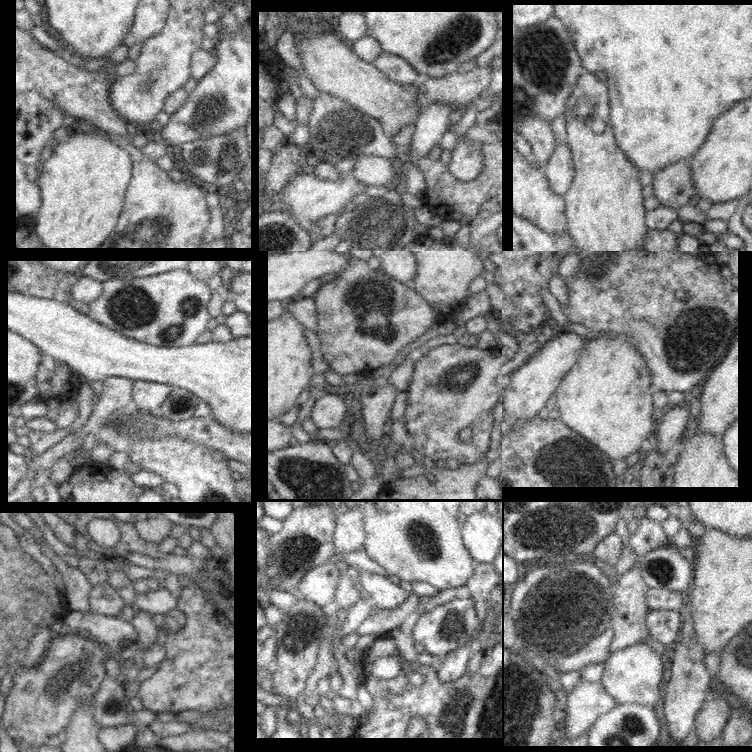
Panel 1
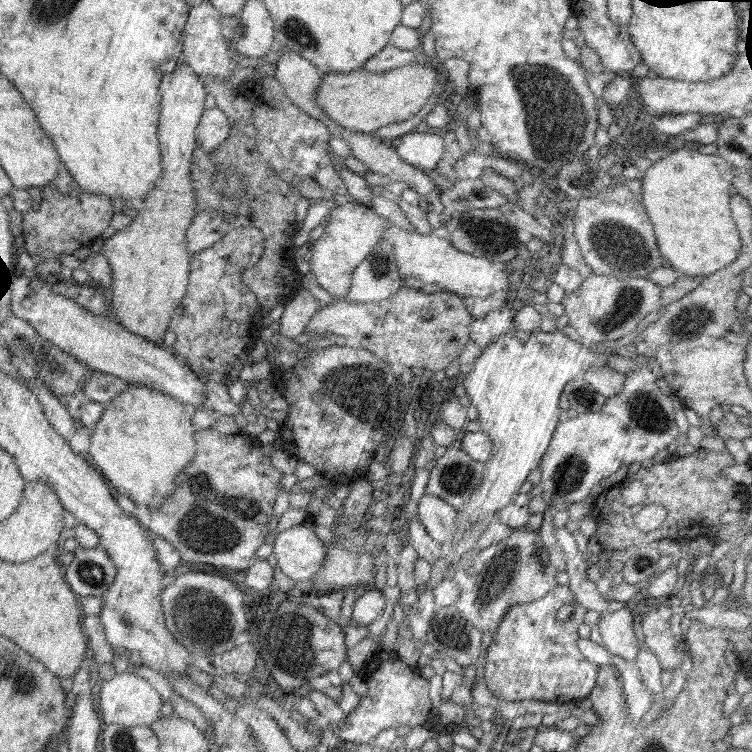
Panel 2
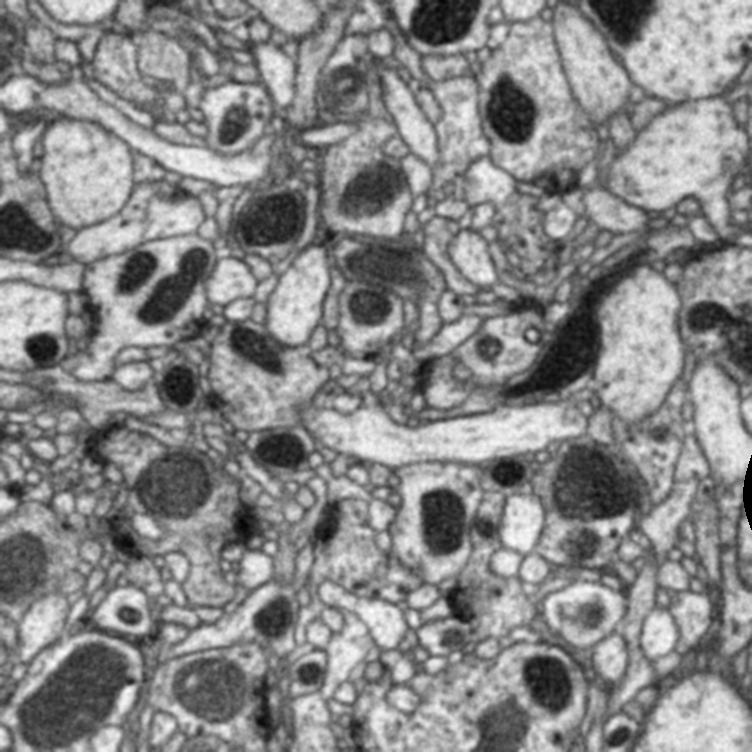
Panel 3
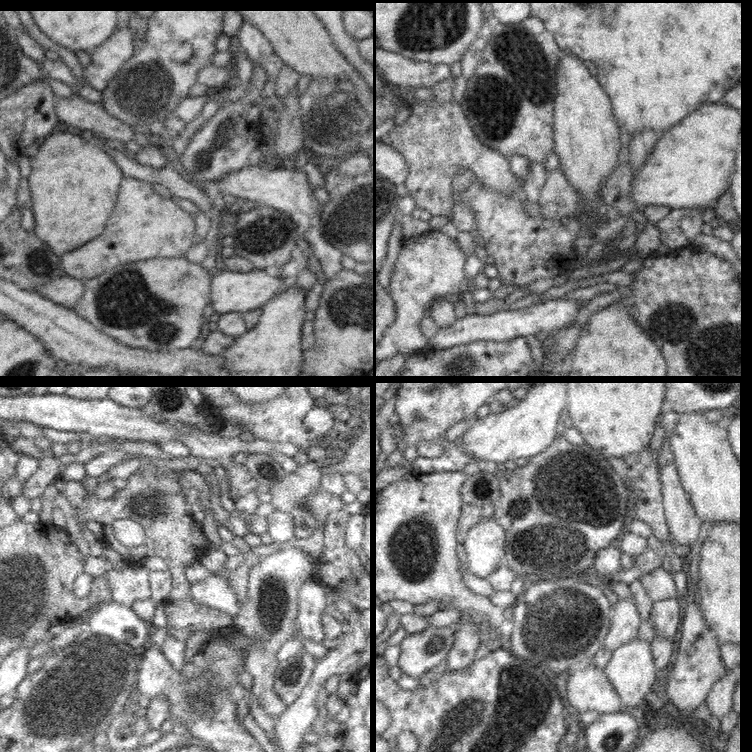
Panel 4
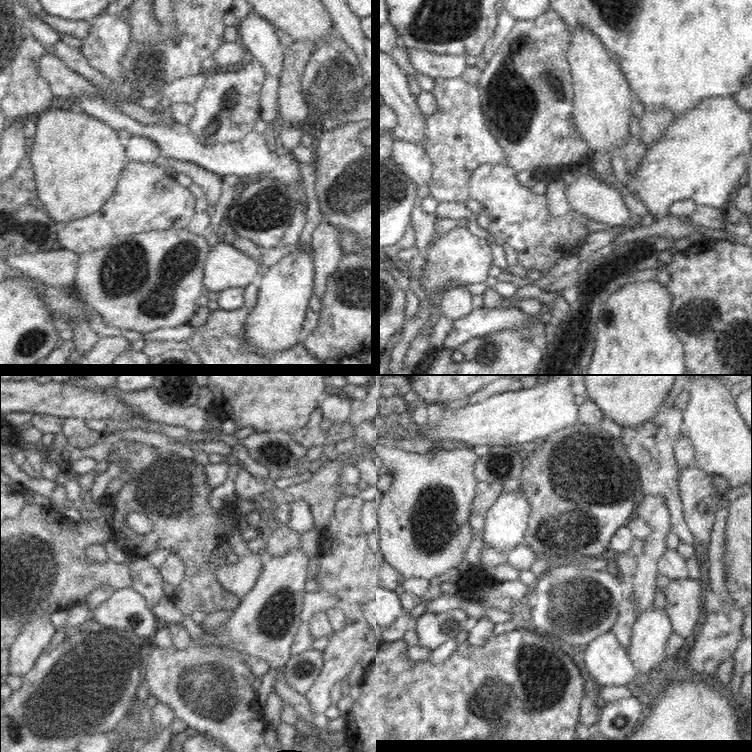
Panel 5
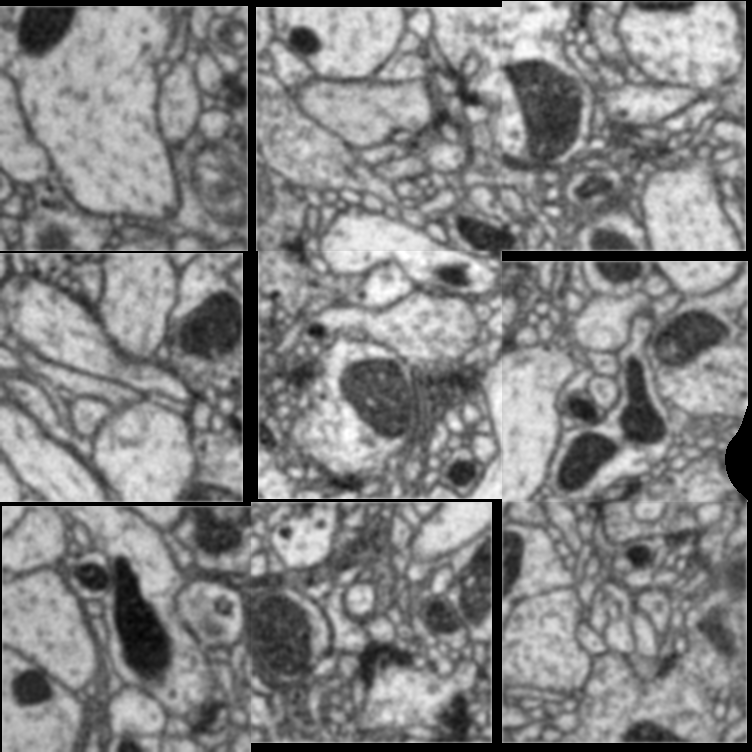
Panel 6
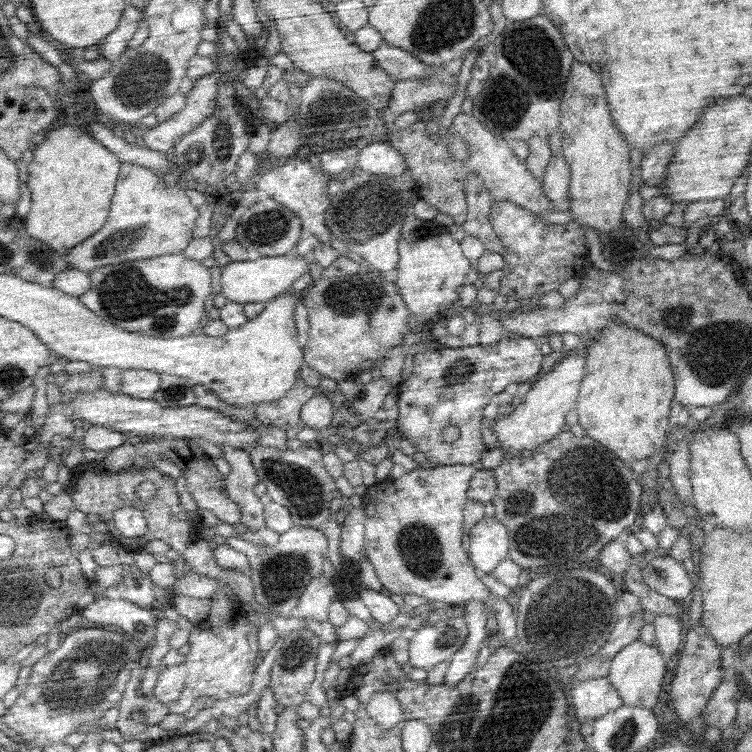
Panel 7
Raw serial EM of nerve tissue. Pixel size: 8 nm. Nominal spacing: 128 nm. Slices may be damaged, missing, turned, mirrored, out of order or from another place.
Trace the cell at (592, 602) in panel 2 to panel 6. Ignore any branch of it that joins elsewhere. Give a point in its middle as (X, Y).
(562, 516)

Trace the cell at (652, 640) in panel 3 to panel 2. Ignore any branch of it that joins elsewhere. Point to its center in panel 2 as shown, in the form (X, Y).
(127, 699)

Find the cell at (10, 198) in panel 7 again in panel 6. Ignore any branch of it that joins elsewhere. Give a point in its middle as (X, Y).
(703, 362)

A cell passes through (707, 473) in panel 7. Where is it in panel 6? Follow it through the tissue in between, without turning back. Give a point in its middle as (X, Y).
(39, 541)

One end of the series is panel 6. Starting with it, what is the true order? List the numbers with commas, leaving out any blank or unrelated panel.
6, 2, 1, 7, 4, 5, 3

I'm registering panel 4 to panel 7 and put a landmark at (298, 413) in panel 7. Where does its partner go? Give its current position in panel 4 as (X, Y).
(292, 423)

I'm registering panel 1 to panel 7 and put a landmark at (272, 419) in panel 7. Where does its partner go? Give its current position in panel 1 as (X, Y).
(289, 417)

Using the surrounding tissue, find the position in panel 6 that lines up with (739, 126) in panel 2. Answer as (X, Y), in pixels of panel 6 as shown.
(732, 126)

